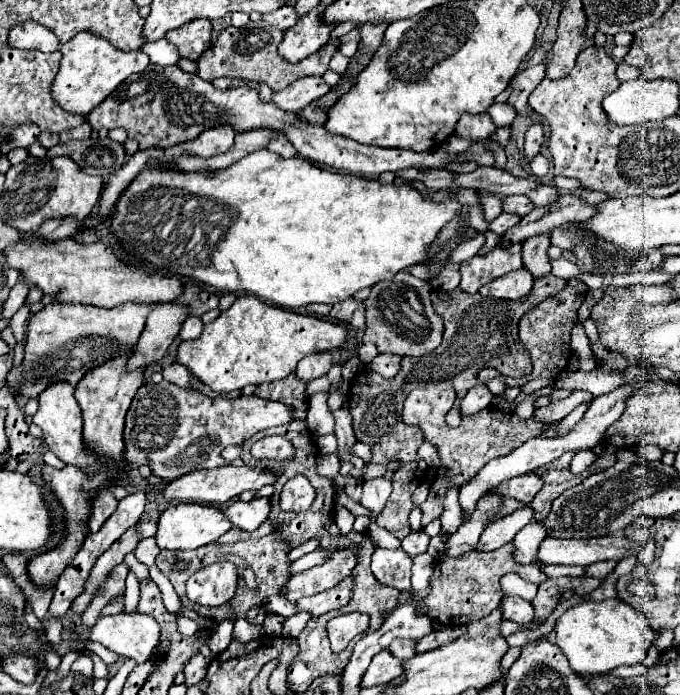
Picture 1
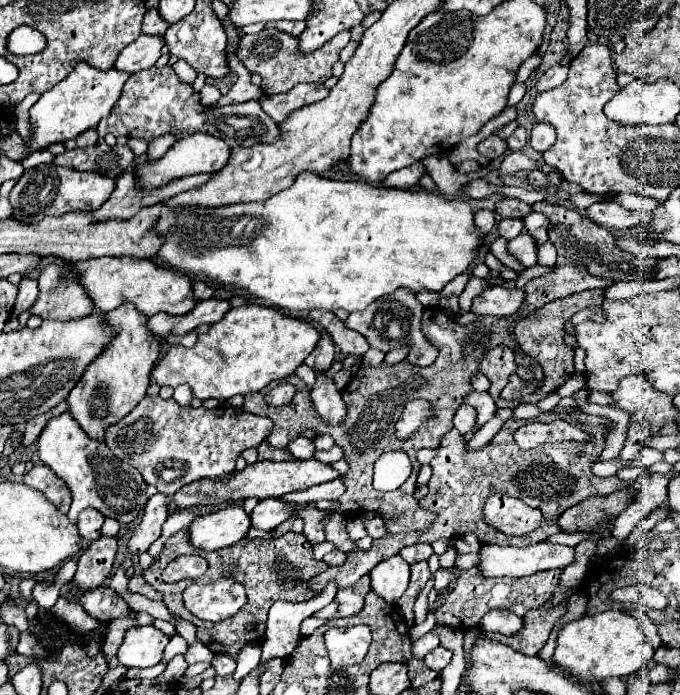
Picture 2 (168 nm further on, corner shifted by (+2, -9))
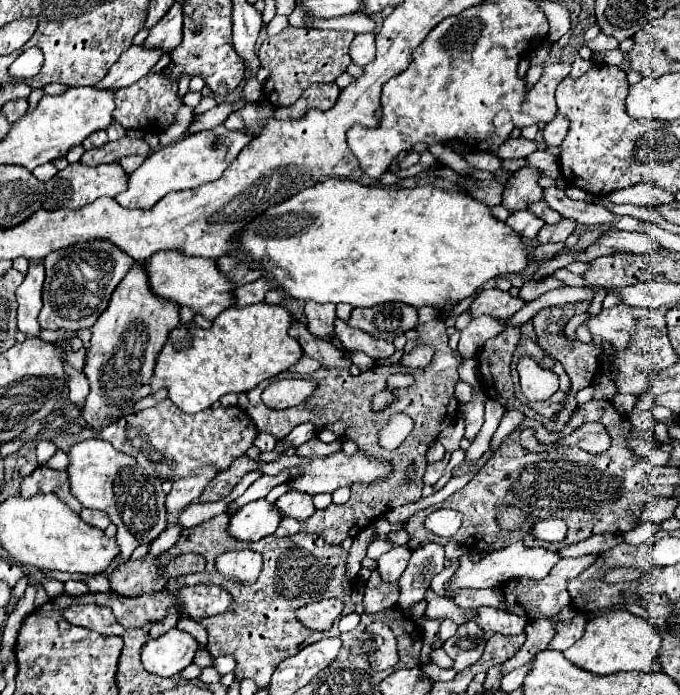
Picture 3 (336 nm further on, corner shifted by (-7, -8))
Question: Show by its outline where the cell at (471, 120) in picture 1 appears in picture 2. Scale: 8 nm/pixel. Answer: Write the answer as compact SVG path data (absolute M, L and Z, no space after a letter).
M493 134L493 136L485 138L483 142L479 142L477 150L479 150L479 154L481 154L483 158L495 160L495 158L501 158L501 156L507 152L507 142L505 142L505 140L501 140L499 136L495 136L495 134Z

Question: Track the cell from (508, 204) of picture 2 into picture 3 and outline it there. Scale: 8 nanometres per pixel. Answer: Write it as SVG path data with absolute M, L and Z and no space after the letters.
M524 167L514 173L502 193L502 205L514 213L520 209L528 209L528 205L538 203L542 199L542 187L538 185L538 171L534 167Z

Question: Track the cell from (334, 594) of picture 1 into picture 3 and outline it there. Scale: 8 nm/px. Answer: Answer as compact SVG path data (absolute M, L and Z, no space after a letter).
M372 571L364 589L364 613L378 613L390 609L398 601L398 585L384 583L378 571Z

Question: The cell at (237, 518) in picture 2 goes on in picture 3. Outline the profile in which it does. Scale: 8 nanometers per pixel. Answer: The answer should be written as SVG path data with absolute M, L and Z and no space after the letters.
M258 499L240 507L230 515L226 533L238 541L258 541L266 535L272 535L280 523L282 515L266 499Z

